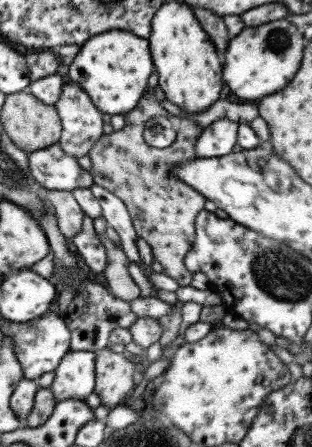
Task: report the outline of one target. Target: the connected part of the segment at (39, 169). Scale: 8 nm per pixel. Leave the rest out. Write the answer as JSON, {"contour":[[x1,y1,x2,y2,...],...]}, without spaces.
{"contour":[[57,143,27,153,29,173,44,190,71,191,73,188,89,188,93,183,90,173,83,170,74,157,68,156]]}

